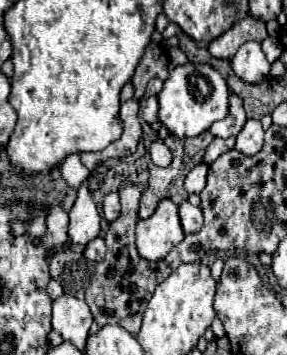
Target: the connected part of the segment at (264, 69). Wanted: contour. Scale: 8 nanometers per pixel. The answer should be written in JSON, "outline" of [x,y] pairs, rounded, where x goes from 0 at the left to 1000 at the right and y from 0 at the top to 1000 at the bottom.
{"outline":[[[854,118],[805,163],[805,192],[833,225],[861,237],[909,237],[937,220],[944,175],[923,163],[902,118]]]}

